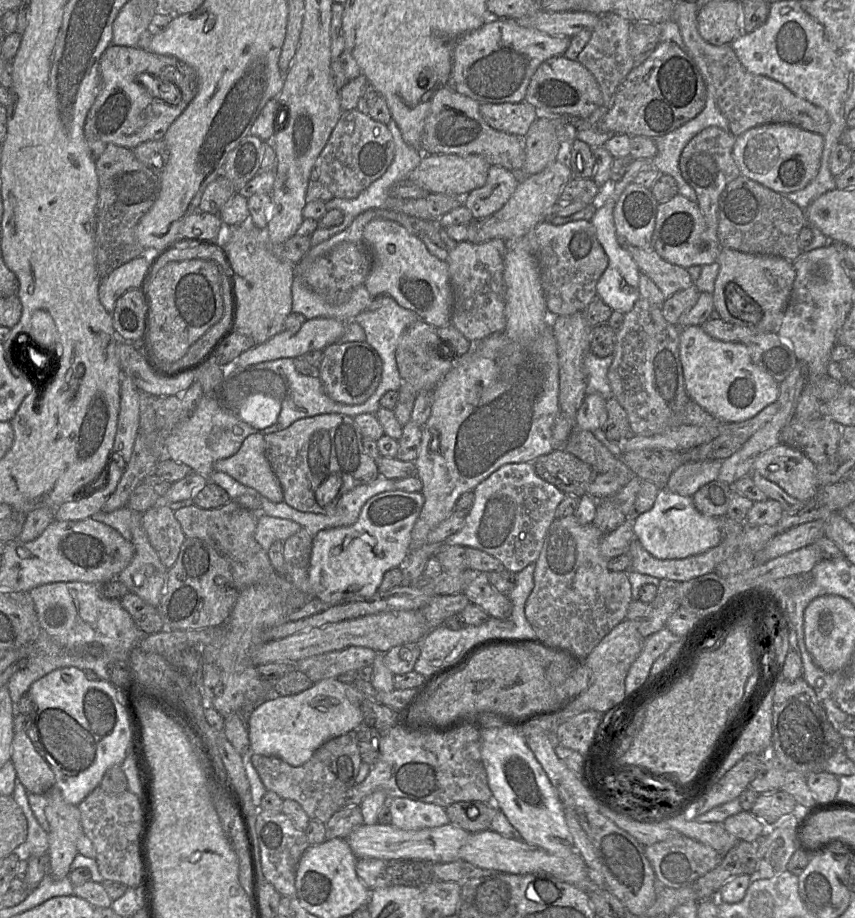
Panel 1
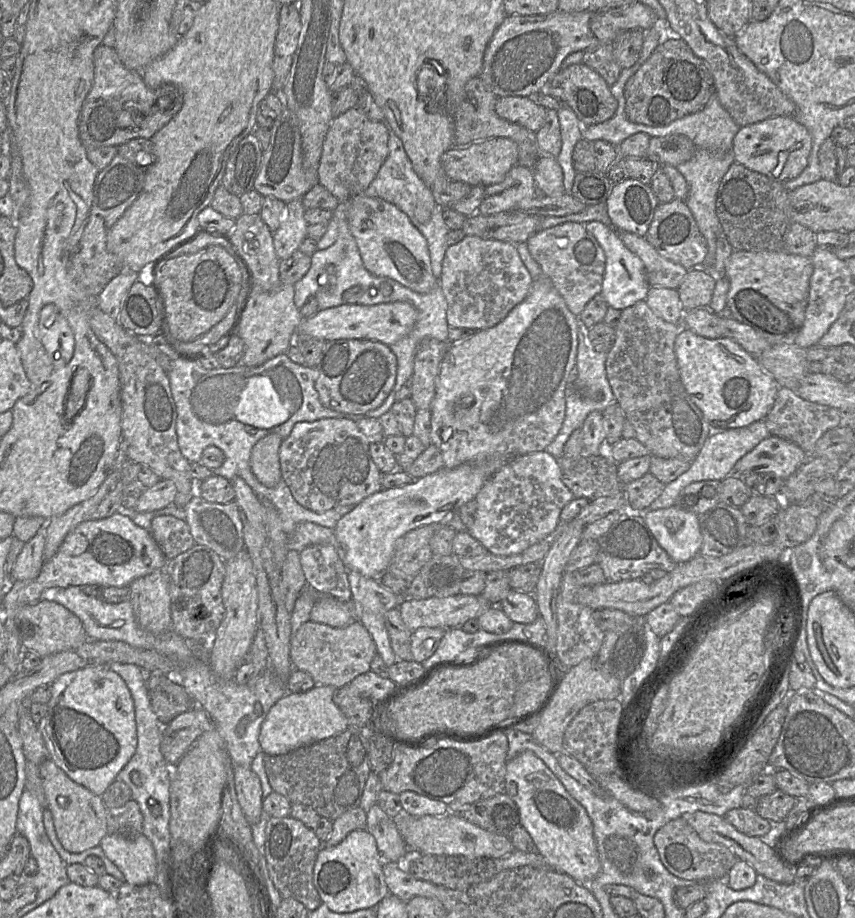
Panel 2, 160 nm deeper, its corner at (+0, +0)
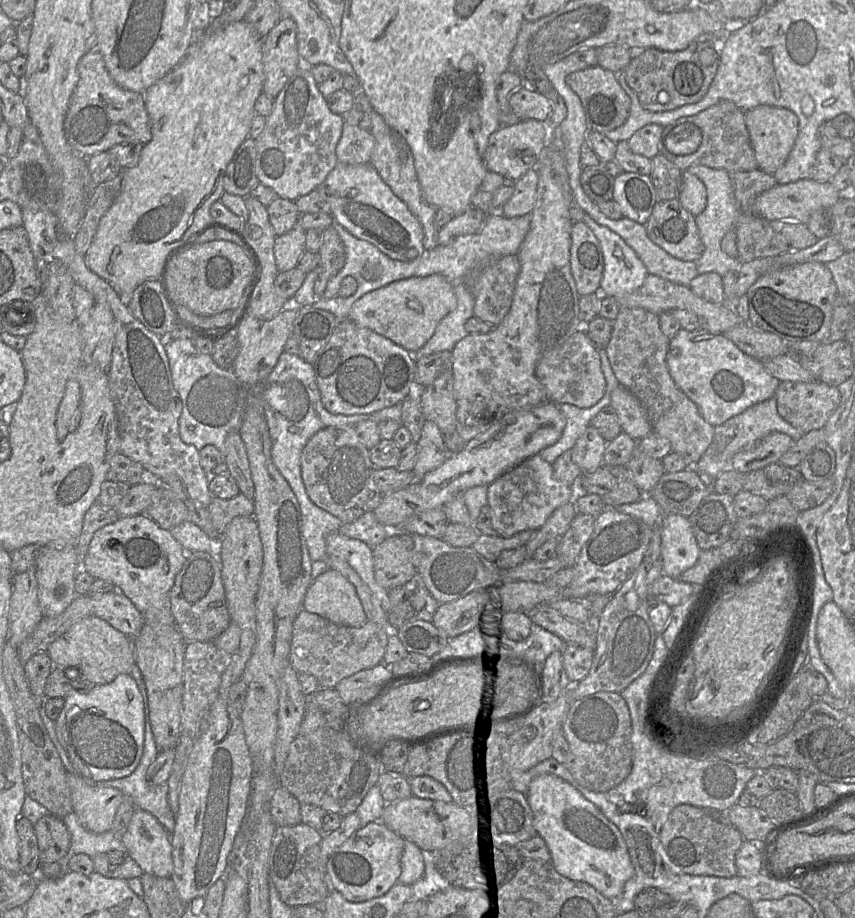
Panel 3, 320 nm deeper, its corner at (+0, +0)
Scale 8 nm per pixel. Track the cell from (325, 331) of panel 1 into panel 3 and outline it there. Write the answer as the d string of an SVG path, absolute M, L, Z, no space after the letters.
M432 274L397 280L363 295L353 304L347 319L415 352L433 336L438 323L456 306L454 285L440 274Z

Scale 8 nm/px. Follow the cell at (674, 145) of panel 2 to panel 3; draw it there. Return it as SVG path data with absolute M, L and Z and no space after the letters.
M727 100L665 126L659 152L682 171L691 166L724 169L730 173L759 168L746 126L746 112Z

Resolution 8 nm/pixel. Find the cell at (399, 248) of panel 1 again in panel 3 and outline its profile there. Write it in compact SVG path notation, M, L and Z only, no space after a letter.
M337 162L316 189L329 203L332 218L337 223L355 237L370 242L391 259L412 261L425 251L419 220L370 163L350 165Z

